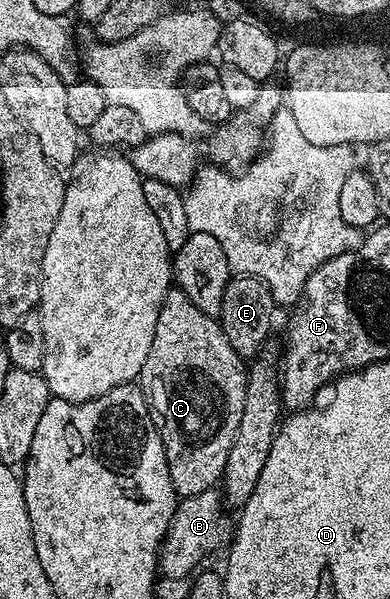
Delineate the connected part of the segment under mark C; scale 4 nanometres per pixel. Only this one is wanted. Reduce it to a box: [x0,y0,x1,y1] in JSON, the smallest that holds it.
[138,289,247,496]

